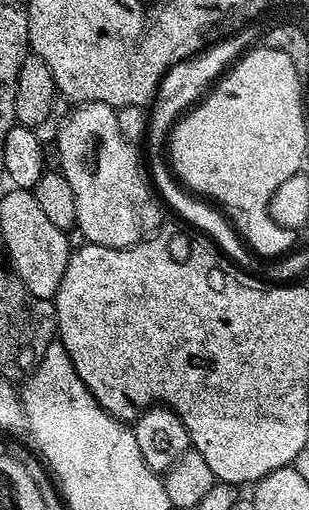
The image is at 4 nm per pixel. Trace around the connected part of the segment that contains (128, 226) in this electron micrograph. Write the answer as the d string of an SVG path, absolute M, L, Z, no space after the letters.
M80 104L58 132L58 160L61 174L72 186L76 200L76 228L82 231L81 239L109 248L131 248L151 234L159 231L164 204L154 185L143 157L138 157L135 141L120 132L117 111L107 104Z

